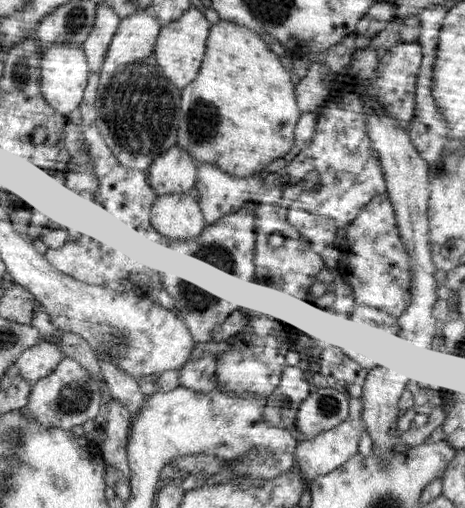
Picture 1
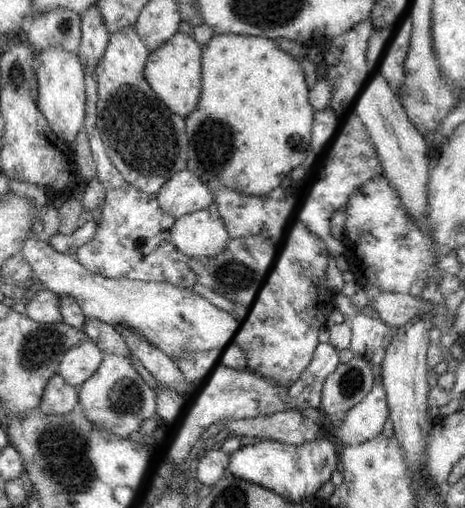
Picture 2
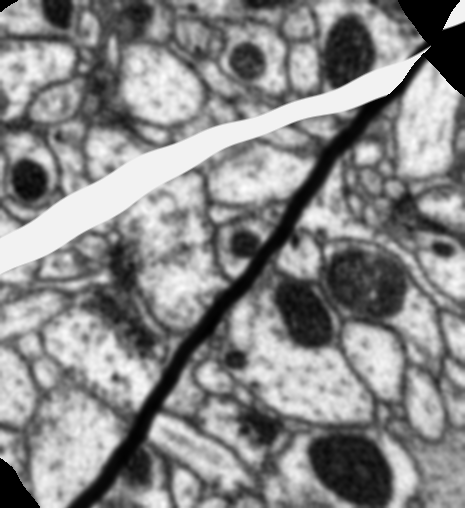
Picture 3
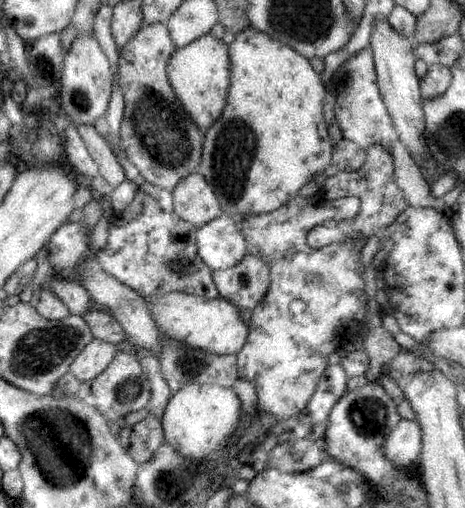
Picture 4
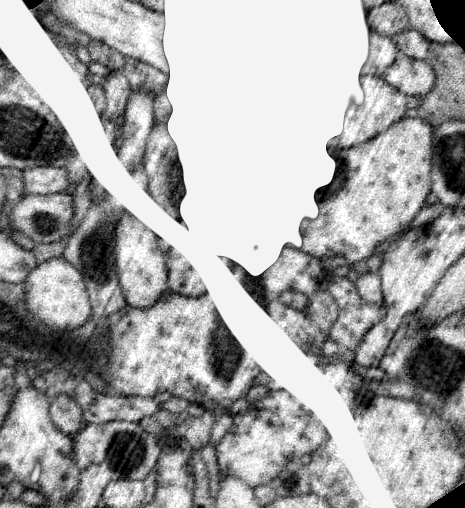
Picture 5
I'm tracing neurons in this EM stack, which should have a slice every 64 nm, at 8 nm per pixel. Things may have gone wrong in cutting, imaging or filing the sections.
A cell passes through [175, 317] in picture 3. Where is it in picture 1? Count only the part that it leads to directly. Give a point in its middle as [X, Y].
[255, 359]

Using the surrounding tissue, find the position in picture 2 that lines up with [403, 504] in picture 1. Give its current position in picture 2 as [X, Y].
[432, 478]

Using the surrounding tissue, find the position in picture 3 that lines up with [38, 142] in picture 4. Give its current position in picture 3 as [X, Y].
[455, 204]

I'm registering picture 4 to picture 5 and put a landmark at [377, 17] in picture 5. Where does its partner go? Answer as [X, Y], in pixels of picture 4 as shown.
[123, 20]

